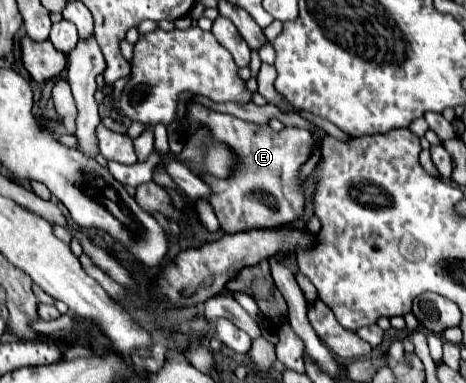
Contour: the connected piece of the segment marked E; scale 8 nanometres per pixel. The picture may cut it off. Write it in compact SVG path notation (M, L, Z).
M190 105L192 131L200 123L206 123L214 137L228 143L238 155L238 169L230 179L218 179L212 175L202 177L212 185L212 199L208 199L218 215L220 227L226 233L238 233L248 229L270 229L282 223L290 223L302 213L304 197L298 183L298 167L308 159L314 139L310 131L284 127L282 131L272 131L268 125L254 125L232 115L208 111L200 105Z

